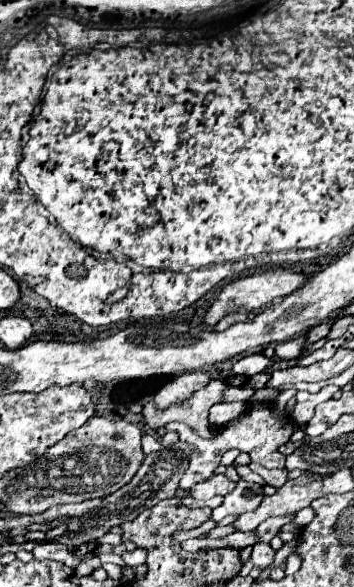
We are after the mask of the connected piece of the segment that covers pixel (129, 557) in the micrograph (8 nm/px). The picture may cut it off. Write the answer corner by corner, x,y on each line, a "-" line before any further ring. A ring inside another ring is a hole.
134,549
134,551
124,551
122,559
126,563
126,567
138,567
146,563
146,551
142,549

